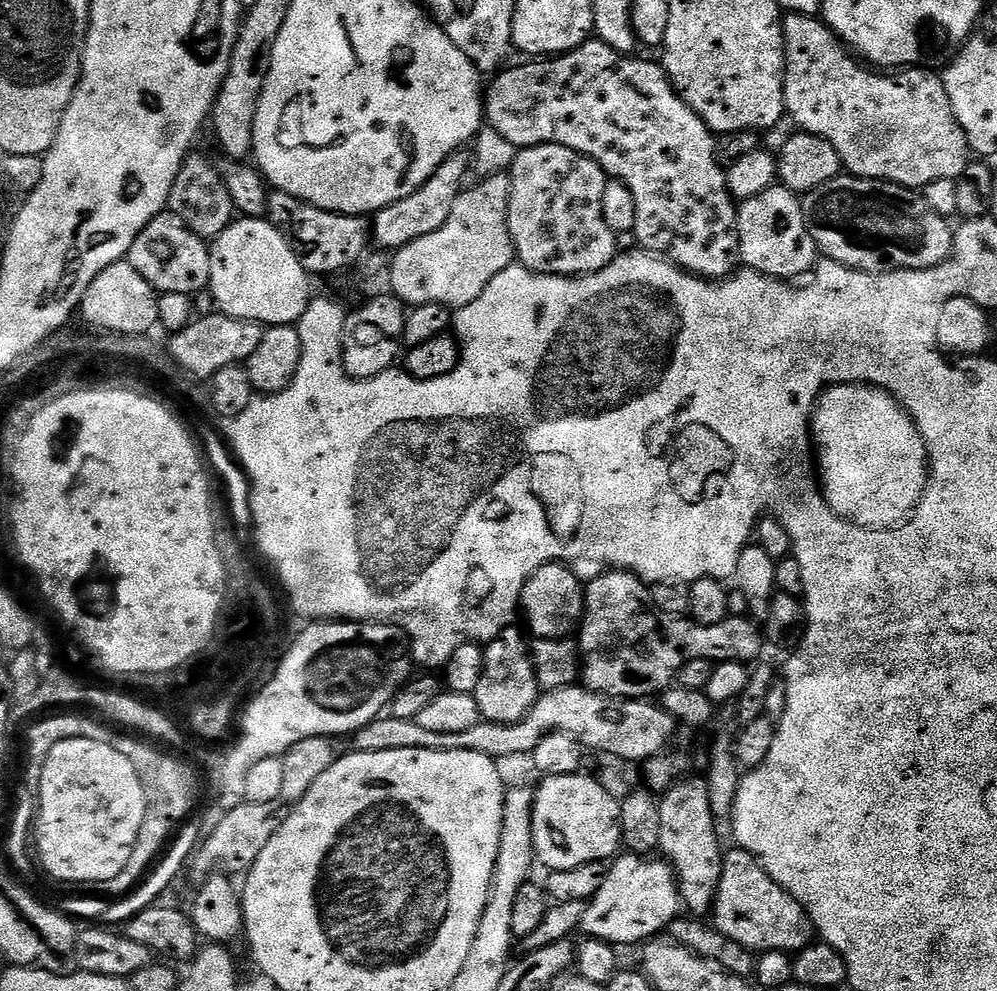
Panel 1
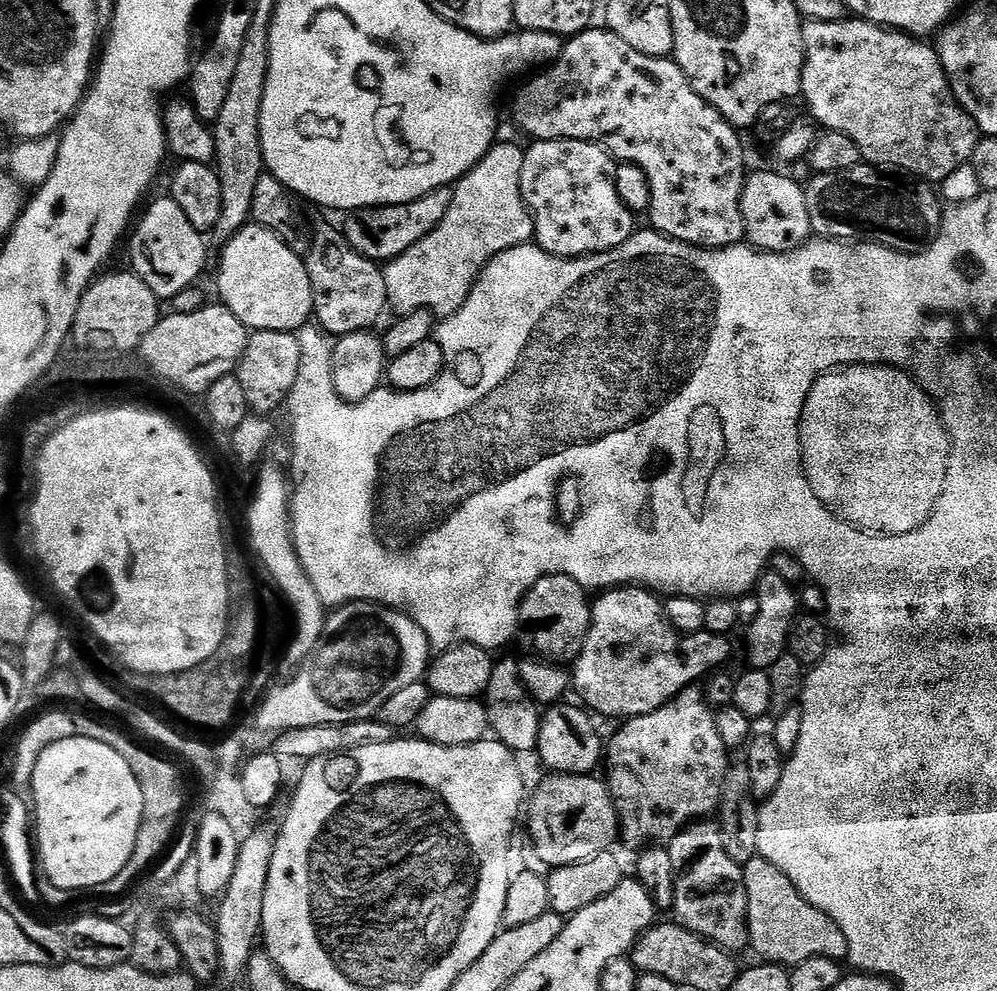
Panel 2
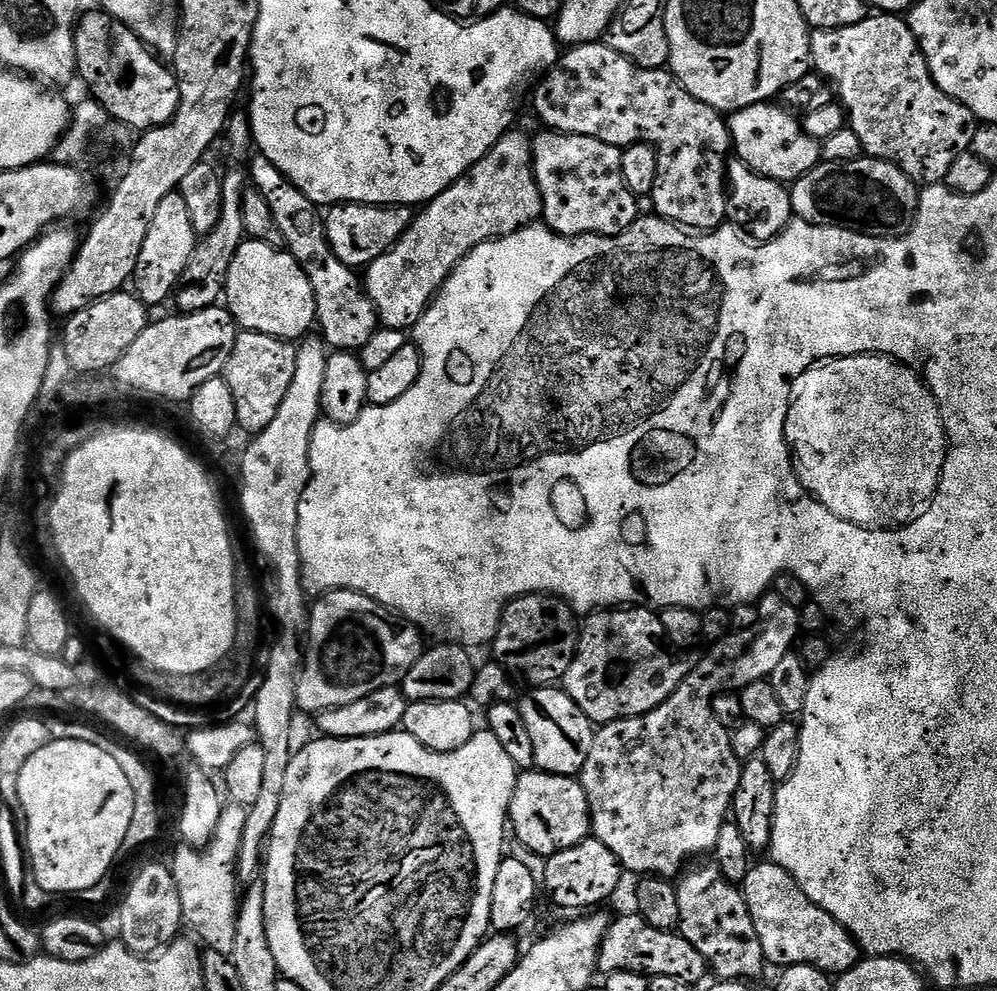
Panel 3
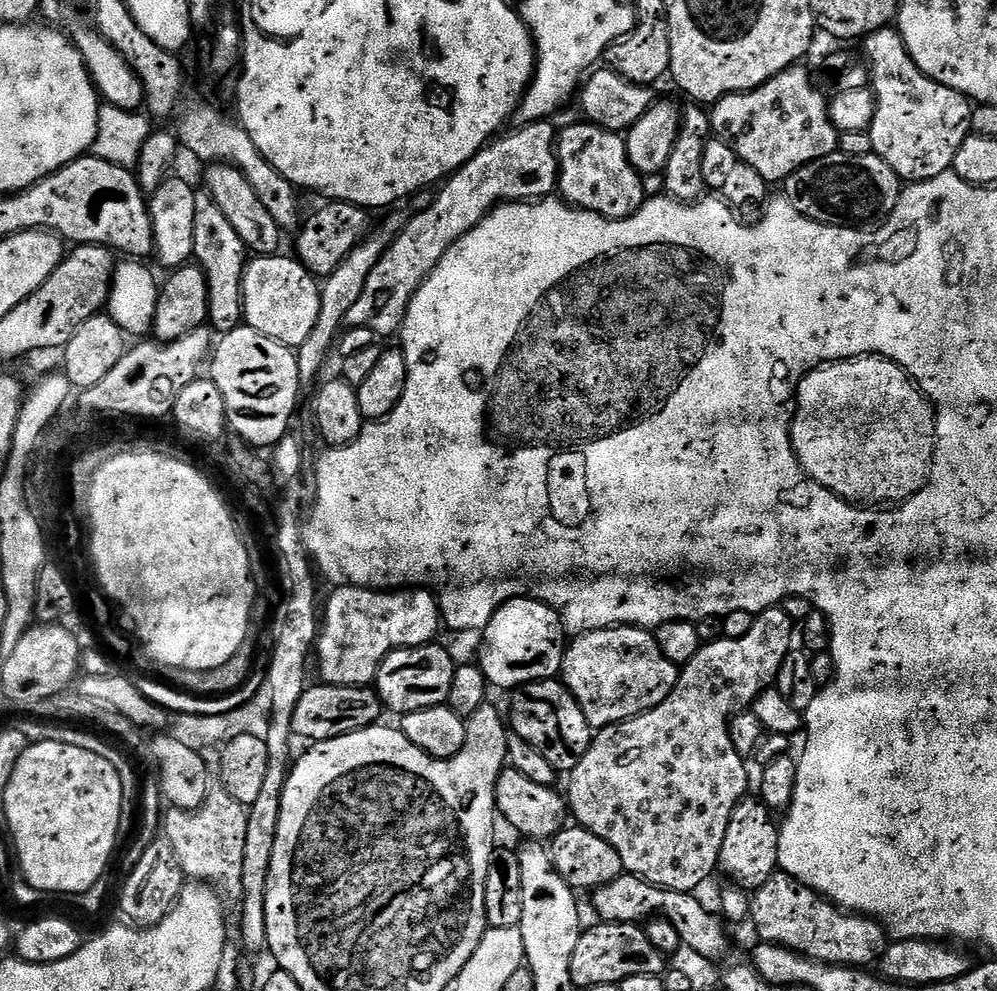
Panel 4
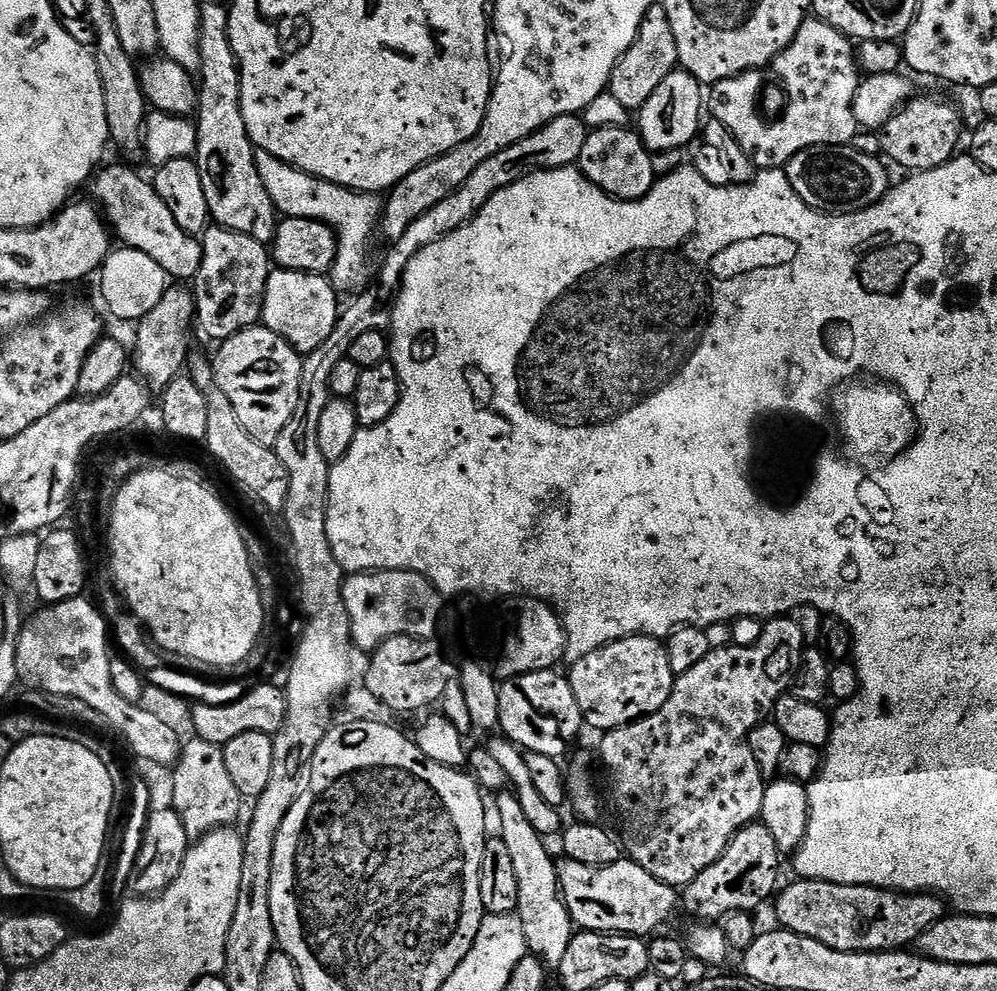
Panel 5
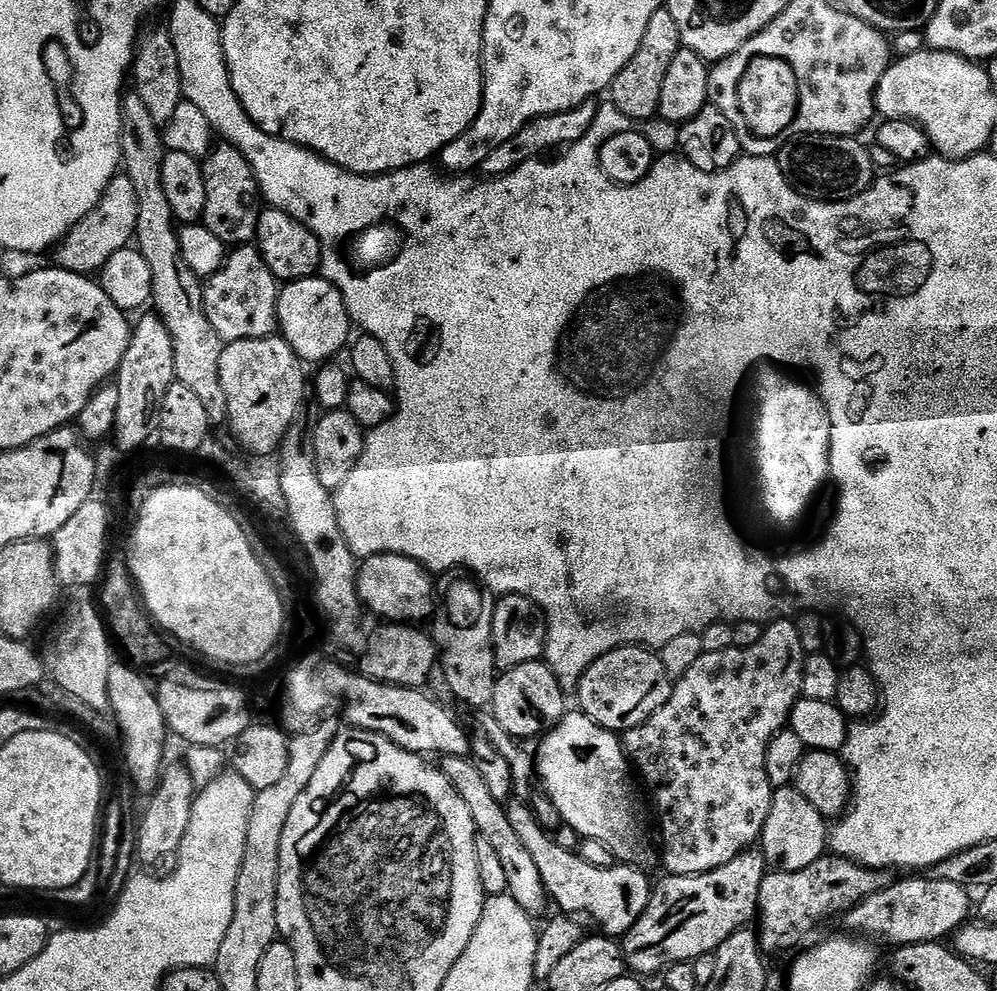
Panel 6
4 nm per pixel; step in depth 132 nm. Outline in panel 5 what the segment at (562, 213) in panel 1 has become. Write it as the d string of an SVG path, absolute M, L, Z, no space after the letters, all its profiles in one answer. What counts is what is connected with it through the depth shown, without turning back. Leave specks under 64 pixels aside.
M609 126L593 128L586 138L586 146L582 146L582 154L578 167L594 186L598 186L615 200L640 200L656 185L658 171L653 153L644 145L639 131L628 126Z

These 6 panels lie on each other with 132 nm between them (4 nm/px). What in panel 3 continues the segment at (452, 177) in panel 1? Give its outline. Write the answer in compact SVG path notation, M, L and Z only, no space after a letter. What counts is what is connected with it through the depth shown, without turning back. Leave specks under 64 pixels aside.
M333 204L324 216L324 229L336 257L346 266L364 270L394 247L412 224L413 215L413 209L406 204Z

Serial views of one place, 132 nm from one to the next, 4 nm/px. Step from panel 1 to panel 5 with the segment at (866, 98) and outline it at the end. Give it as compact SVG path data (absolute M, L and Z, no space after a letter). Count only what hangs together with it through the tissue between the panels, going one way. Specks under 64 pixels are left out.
M920 96L894 113L882 129L883 155L912 172L934 170L957 155L960 144L960 112L936 96Z

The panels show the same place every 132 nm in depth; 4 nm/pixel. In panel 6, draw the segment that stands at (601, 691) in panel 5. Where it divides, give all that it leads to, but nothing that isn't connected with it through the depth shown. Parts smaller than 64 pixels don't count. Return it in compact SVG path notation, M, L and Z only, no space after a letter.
M643 646L615 648L594 661L582 674L574 696L580 699L579 711L598 726L623 734L645 724L664 705L672 693L673 680L666 674L659 655Z

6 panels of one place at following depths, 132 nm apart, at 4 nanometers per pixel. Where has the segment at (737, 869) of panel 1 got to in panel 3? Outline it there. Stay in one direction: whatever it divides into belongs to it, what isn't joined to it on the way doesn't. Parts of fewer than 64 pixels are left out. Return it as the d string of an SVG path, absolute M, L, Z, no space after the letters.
M775 862L767 863L753 863L742 885L744 901L750 910L754 930L758 930L765 961L779 966L813 964L829 974L839 974L854 967L862 959L855 936L826 914L826 910L811 904L787 870Z

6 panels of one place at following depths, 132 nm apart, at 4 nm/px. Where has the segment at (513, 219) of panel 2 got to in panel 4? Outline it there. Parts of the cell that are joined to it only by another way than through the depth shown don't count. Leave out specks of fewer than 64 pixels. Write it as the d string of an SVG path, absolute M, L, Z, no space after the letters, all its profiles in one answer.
M538 120L535 124L517 127L517 132L493 139L477 156L470 158L470 162L452 173L439 189L441 192L434 196L427 208L419 209L416 217L405 223L386 254L382 254L378 266L370 270L366 290L362 290L362 298L350 306L345 325L348 328L369 328L380 338L395 337L404 326L414 294L426 282L434 266L442 262L442 254L446 254L458 238L474 230L474 226L478 226L478 222L482 222L497 204L535 202L551 197L558 188L560 162L556 159L558 132L550 125L548 120Z

